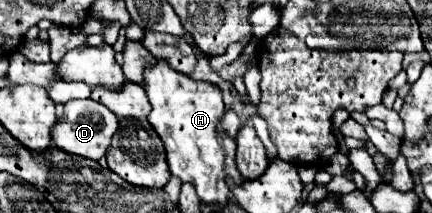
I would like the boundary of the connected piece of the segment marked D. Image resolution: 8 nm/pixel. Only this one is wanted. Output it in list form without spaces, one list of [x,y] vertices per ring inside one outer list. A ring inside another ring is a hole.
[[[71,100],[65,104],[63,120],[59,120],[53,126],[51,134],[53,134],[53,142],[59,150],[73,154],[73,156],[99,160],[105,156],[117,128],[119,128],[119,118],[115,118],[115,114],[111,114],[111,110],[107,110],[103,104],[99,104],[95,100]]]

